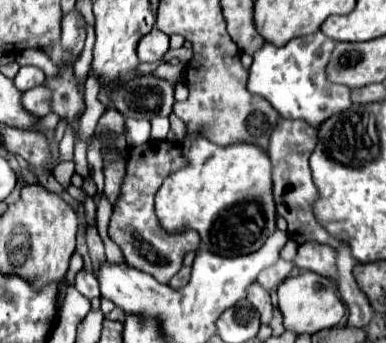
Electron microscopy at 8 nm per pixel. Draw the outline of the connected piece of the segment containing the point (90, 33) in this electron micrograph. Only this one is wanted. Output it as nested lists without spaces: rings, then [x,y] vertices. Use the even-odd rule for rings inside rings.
[[[86,25],[86,39],[82,53],[74,64],[74,75],[79,83],[84,83],[93,58],[93,46],[96,35],[93,26]]]

